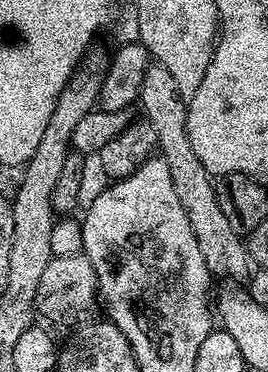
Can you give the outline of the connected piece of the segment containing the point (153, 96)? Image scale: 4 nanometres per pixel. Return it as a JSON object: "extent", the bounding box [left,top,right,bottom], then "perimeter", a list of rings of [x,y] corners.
{"extent":[139,62,246,276],"perimeter":[[[157,62],[145,70],[139,107],[145,110],[144,122],[155,129],[157,151],[160,158],[167,161],[167,169],[171,169],[171,185],[175,185],[175,193],[179,196],[179,205],[183,205],[183,213],[187,213],[187,221],[191,221],[191,233],[195,233],[195,241],[199,241],[199,249],[203,253],[203,261],[207,261],[210,276],[244,276],[246,272],[242,268],[241,247],[238,247],[237,239],[234,239],[229,225],[217,209],[219,201],[214,180],[203,161],[195,157],[191,137],[187,137],[187,101],[179,93],[171,73],[167,73],[167,69]]]}

